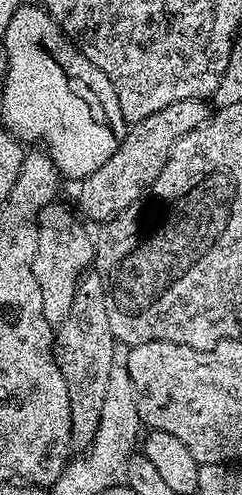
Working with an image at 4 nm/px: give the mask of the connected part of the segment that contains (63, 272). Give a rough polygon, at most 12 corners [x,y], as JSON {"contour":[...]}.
{"contour":[[61,200],[39,216],[33,271],[54,324],[71,312],[94,239]]}

